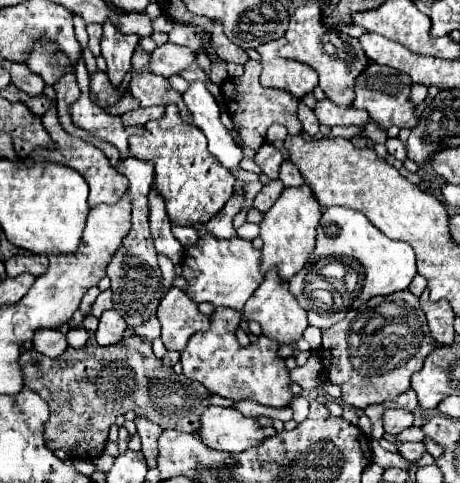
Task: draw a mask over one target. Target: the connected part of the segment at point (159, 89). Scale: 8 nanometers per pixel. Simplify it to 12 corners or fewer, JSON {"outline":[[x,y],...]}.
{"outline":[[140,45],[132,57],[130,93],[140,107],[178,105],[186,123],[192,115],[166,77],[146,73],[150,53]]}

